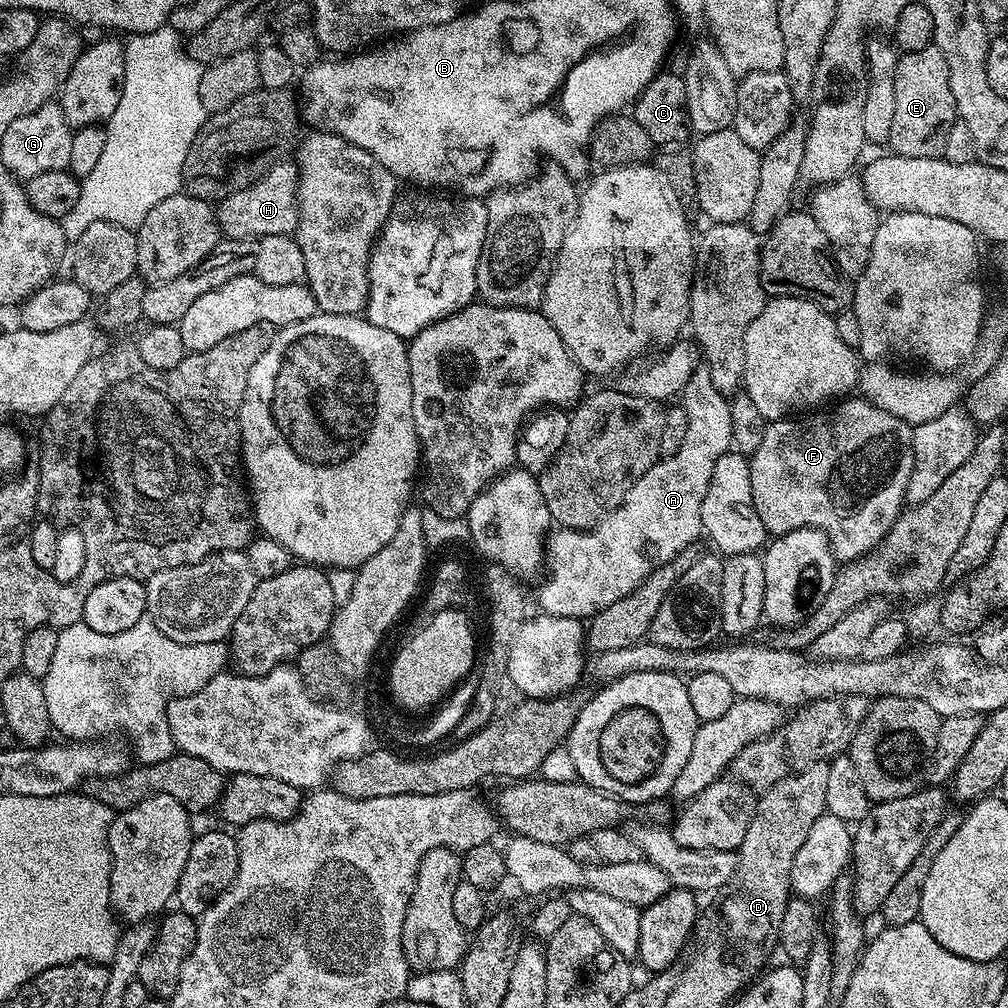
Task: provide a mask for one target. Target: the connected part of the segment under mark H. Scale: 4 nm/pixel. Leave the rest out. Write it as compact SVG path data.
M285 158L265 172L246 190L238 190L219 201L216 220L220 231L229 241L252 242L261 236L282 234L291 236L298 222L298 182L300 170L291 159Z

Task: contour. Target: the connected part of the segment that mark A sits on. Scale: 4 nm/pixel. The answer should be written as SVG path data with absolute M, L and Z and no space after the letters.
M702 362L694 374L690 374L690 382L686 382L682 393L682 406L686 410L686 438L678 454L665 456L650 466L650 470L630 486L630 494L626 494L623 502L602 522L583 532L560 528L547 537L546 568L549 572L536 592L539 611L543 615L591 618L610 606L610 602L626 598L626 594L633 592L651 572L668 564L682 550L693 547L696 539L701 539L702 498L706 498L718 458L732 448L730 400L722 395L718 386L714 386L707 364Z

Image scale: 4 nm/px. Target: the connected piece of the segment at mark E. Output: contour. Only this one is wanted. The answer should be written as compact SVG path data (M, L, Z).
M936 43L922 50L903 53L894 70L894 122L887 147L906 158L941 158L946 150L946 134L956 124L956 103L950 90L950 66Z

